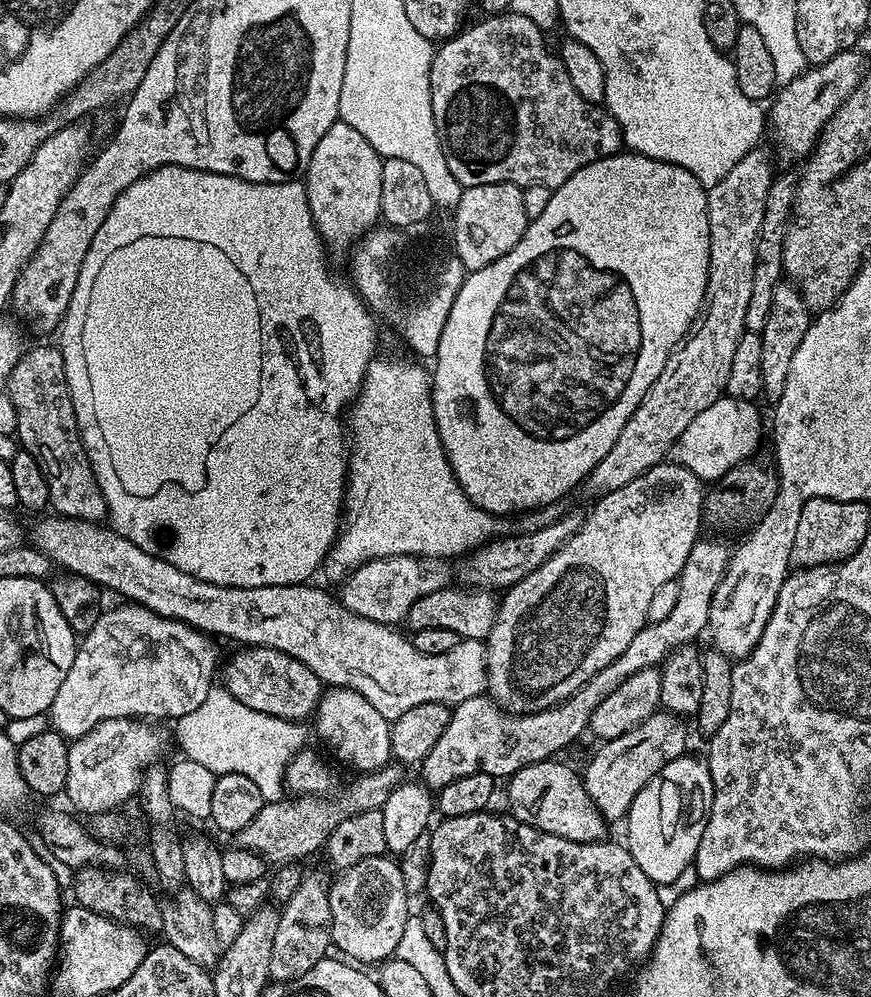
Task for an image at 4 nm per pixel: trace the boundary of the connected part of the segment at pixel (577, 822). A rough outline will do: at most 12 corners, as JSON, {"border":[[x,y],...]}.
{"border":[[560,758],[507,777],[512,819],[574,842],[609,835]]}

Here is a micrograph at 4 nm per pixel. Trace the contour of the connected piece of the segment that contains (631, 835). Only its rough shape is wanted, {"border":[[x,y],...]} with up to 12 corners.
{"border":[[703,759],[634,798],[628,853],[656,885],[691,867],[714,802]]}

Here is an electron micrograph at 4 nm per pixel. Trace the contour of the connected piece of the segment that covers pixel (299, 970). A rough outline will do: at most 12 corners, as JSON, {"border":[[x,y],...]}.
{"border":[[309,871],[279,909],[273,981],[332,948],[329,877]]}

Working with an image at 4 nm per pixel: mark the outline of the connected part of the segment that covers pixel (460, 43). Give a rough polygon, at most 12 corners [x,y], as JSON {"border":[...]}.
{"border":[[511,10],[432,53],[461,189],[562,186],[624,148]]}

